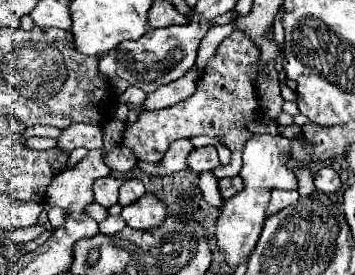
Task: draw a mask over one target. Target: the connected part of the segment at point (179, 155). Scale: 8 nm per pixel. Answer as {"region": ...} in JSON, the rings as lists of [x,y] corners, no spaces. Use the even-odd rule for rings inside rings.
{"region":[[[182,138],[182,140],[176,140],[174,144],[170,144],[170,148],[166,150],[164,158],[158,162],[158,164],[146,164],[146,162],[136,162],[136,166],[146,172],[146,174],[152,174],[152,176],[170,176],[170,174],[176,174],[180,170],[186,168],[186,156],[192,152],[192,144],[190,140]]]}

